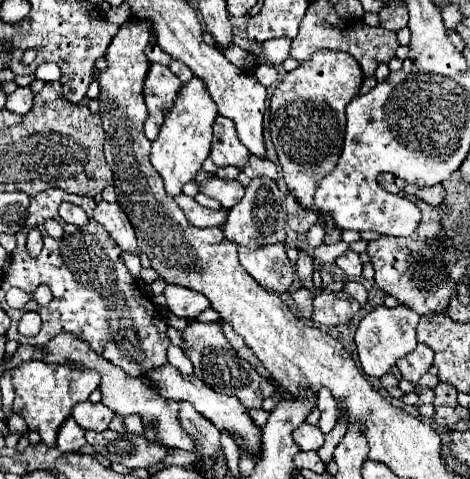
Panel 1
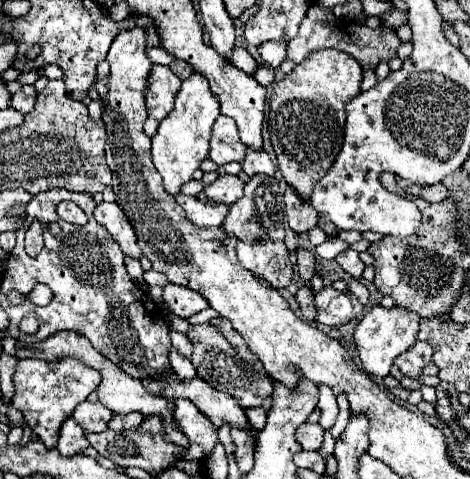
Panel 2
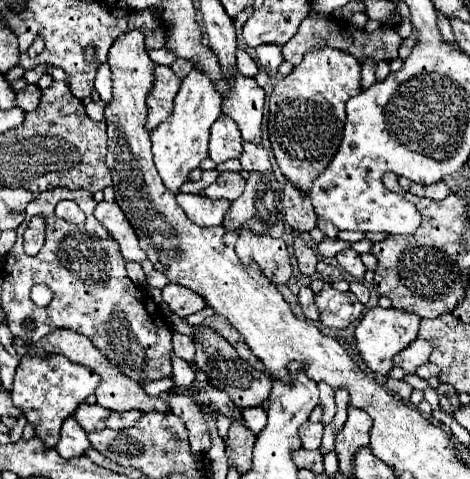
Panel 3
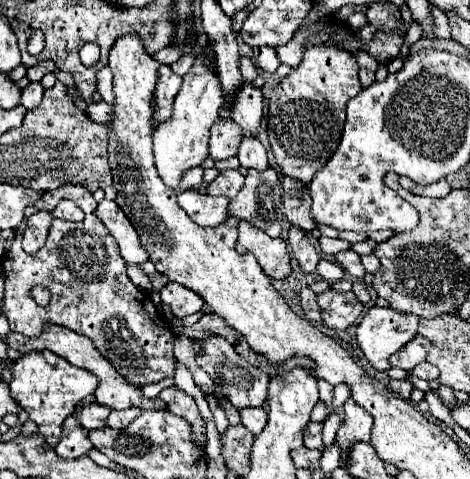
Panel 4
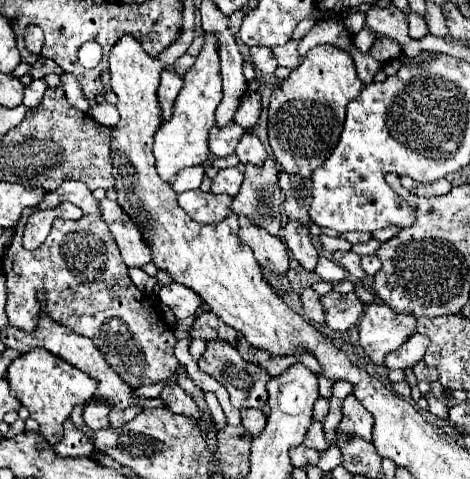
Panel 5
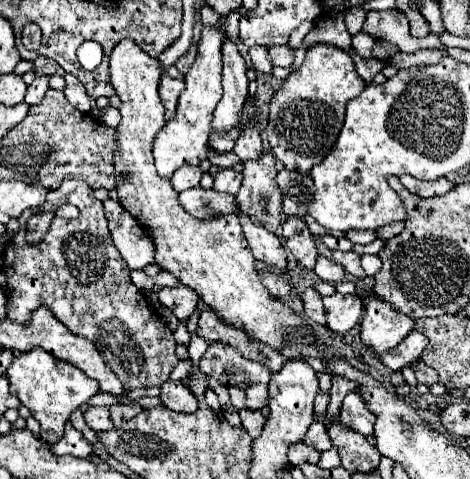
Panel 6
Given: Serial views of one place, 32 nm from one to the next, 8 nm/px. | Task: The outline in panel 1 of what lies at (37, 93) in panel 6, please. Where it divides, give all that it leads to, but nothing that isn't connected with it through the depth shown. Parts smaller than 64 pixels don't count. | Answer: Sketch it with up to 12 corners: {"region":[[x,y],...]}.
{"region":[[30,86],[18,88],[8,96],[6,108],[28,114],[34,104]]}

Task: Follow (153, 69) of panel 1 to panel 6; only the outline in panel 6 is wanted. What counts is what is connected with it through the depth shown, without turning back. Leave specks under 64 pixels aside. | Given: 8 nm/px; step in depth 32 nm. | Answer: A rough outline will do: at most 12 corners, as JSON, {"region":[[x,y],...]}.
{"region":[[162,74],[160,98],[166,120],[176,114],[184,82]]}

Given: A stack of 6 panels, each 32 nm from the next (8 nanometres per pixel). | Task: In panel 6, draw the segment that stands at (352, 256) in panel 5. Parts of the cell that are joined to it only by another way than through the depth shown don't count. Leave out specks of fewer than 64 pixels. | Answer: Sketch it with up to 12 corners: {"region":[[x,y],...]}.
{"region":[[332,252],[332,260],[356,278],[366,278],[356,252]]}

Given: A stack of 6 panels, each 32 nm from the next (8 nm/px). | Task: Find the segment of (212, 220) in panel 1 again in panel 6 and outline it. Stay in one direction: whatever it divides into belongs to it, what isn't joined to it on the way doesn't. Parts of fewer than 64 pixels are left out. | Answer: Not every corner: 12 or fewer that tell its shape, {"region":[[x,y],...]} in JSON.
{"region":[[202,186],[184,190],[180,204],[196,218],[236,212],[236,196]]}

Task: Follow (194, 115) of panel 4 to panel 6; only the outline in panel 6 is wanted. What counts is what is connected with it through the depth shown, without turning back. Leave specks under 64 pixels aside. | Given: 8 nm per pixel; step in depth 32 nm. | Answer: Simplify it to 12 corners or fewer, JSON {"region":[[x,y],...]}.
{"region":[[202,28],[176,116],[158,132],[160,176],[206,158],[222,96],[220,28]]}

